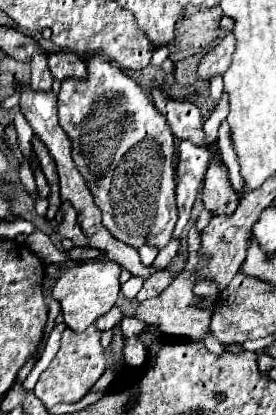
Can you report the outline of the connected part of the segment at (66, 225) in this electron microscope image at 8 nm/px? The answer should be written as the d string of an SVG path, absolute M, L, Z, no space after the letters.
M67 202L61 204L63 210L63 218L59 224L59 233L63 238L69 238L77 247L88 248L89 240L85 236L85 232L81 230L77 222L77 215L74 208L71 208Z

